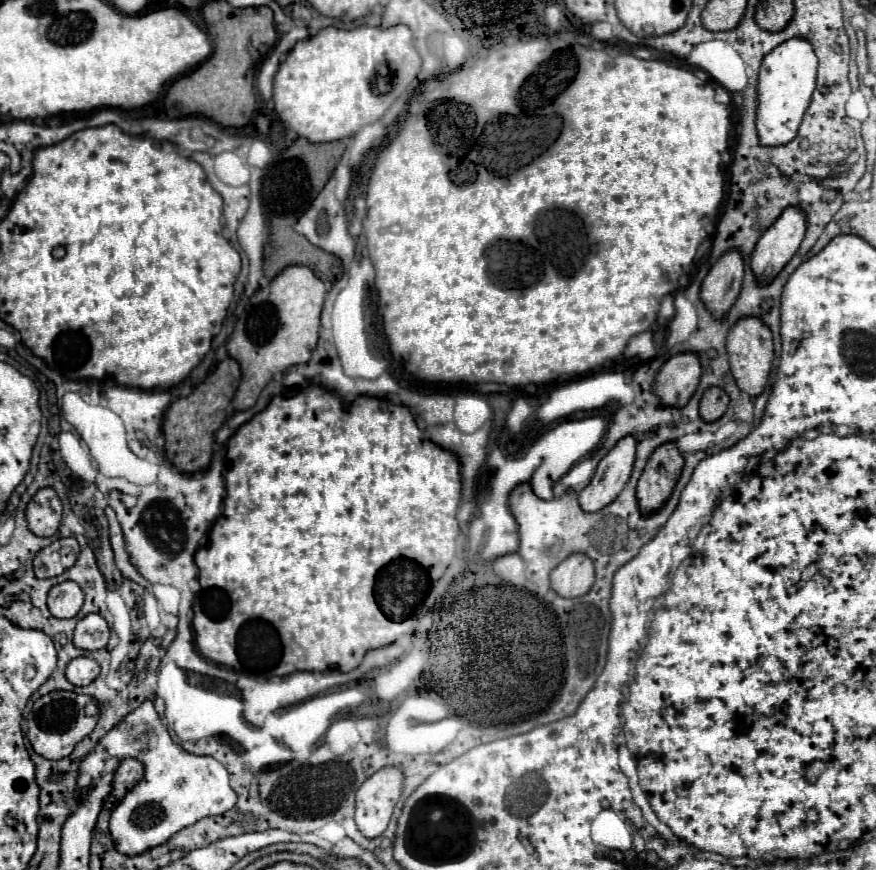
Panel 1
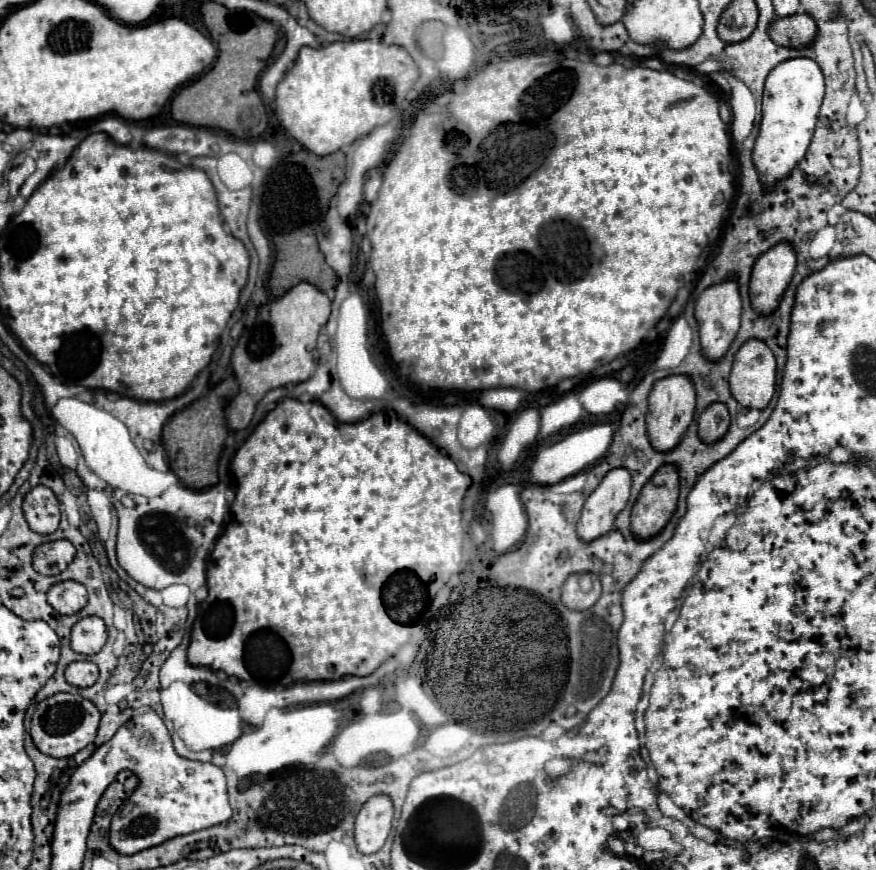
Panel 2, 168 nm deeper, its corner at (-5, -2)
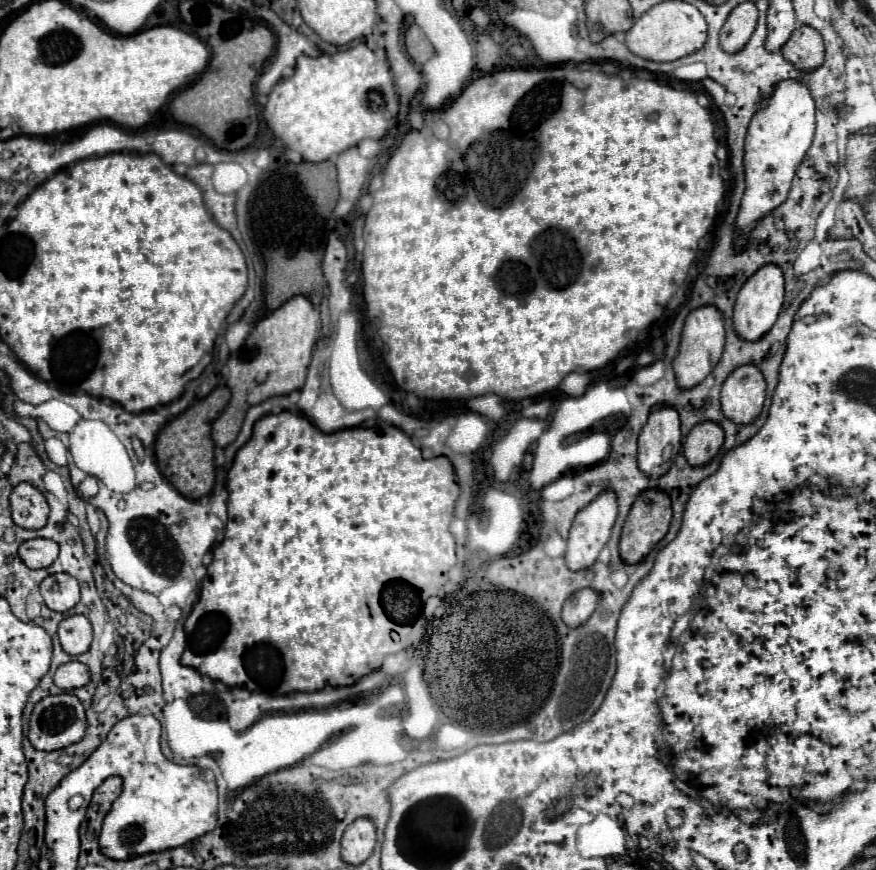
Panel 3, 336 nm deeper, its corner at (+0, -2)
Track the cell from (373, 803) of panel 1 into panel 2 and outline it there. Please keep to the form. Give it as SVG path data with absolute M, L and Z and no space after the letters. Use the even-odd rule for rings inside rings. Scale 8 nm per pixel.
M372 796L356 816L354 840L362 854L378 852L392 828L392 802L388 796Z

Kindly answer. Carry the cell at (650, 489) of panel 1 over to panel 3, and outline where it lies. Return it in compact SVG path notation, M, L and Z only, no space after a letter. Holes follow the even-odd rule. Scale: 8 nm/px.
M645 490L637 496L621 532L621 558L635 564L667 534L671 522L671 498L663 490Z

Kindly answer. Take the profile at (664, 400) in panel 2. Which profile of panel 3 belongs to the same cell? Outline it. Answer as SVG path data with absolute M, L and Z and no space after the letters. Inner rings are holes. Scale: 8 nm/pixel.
M657 404L653 412L649 412L649 420L645 422L641 436L639 436L639 468L647 476L661 476L669 470L675 456L681 452L681 420L675 408L669 408L667 404Z

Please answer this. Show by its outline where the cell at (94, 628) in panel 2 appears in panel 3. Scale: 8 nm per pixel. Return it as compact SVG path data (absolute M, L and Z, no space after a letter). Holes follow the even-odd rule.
M69 616L59 624L59 640L67 654L79 656L89 650L93 640L93 628L91 622L85 616Z

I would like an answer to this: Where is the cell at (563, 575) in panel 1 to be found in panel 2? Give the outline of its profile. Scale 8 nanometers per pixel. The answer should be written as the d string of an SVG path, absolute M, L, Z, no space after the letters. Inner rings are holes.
M590 572L574 574L566 580L562 588L562 602L570 610L588 610L598 602L600 592L602 592L602 586L598 576Z

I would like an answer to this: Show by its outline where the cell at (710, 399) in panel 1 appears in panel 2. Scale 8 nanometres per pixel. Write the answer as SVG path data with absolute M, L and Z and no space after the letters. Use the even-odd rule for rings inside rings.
M710 404L706 412L698 418L698 436L704 444L718 442L730 426L730 414L724 404Z

